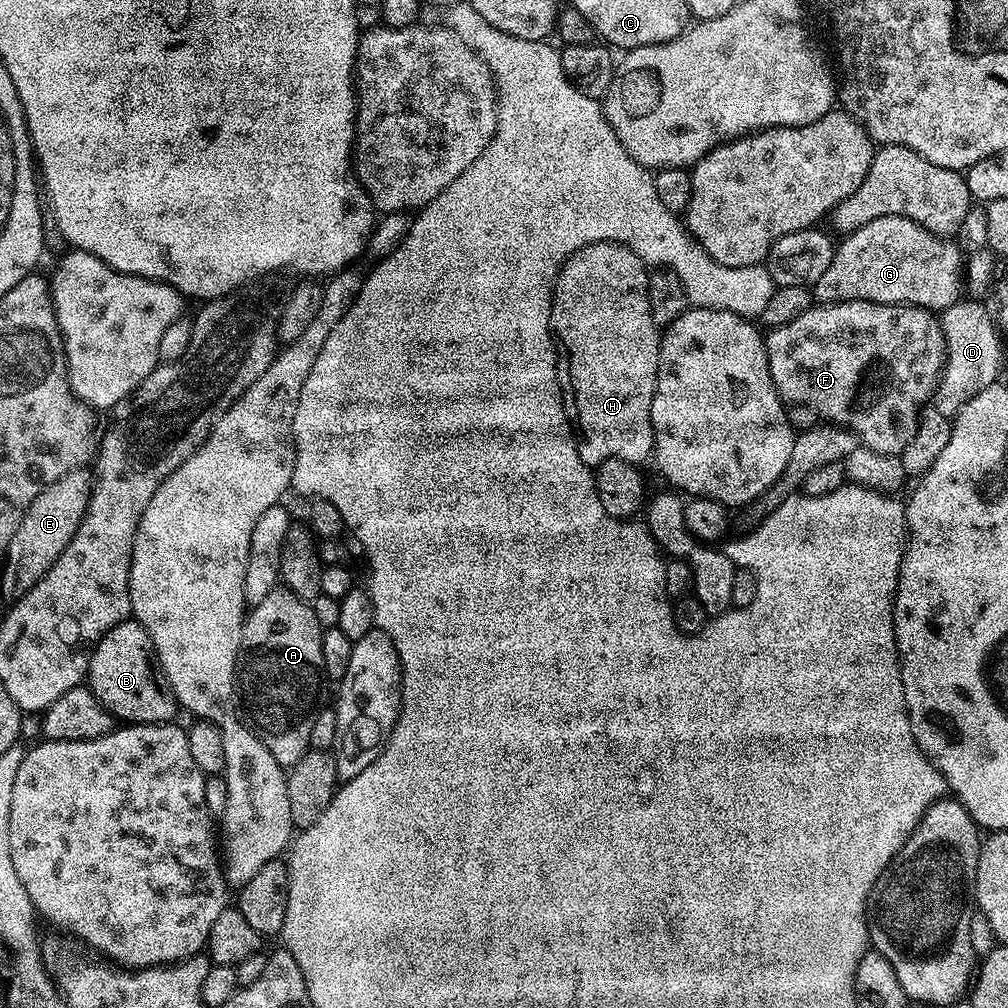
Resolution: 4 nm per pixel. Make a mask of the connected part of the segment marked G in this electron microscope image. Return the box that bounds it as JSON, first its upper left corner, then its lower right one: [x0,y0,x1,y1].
[814,216,959,310]

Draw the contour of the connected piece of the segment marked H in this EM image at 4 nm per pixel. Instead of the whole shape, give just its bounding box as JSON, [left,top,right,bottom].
[550,240,662,466]

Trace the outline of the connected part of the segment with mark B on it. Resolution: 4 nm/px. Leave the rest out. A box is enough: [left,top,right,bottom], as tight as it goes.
[86,618,177,724]

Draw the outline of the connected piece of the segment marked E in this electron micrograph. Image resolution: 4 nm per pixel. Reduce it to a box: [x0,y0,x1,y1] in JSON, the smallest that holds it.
[2,467,93,602]

